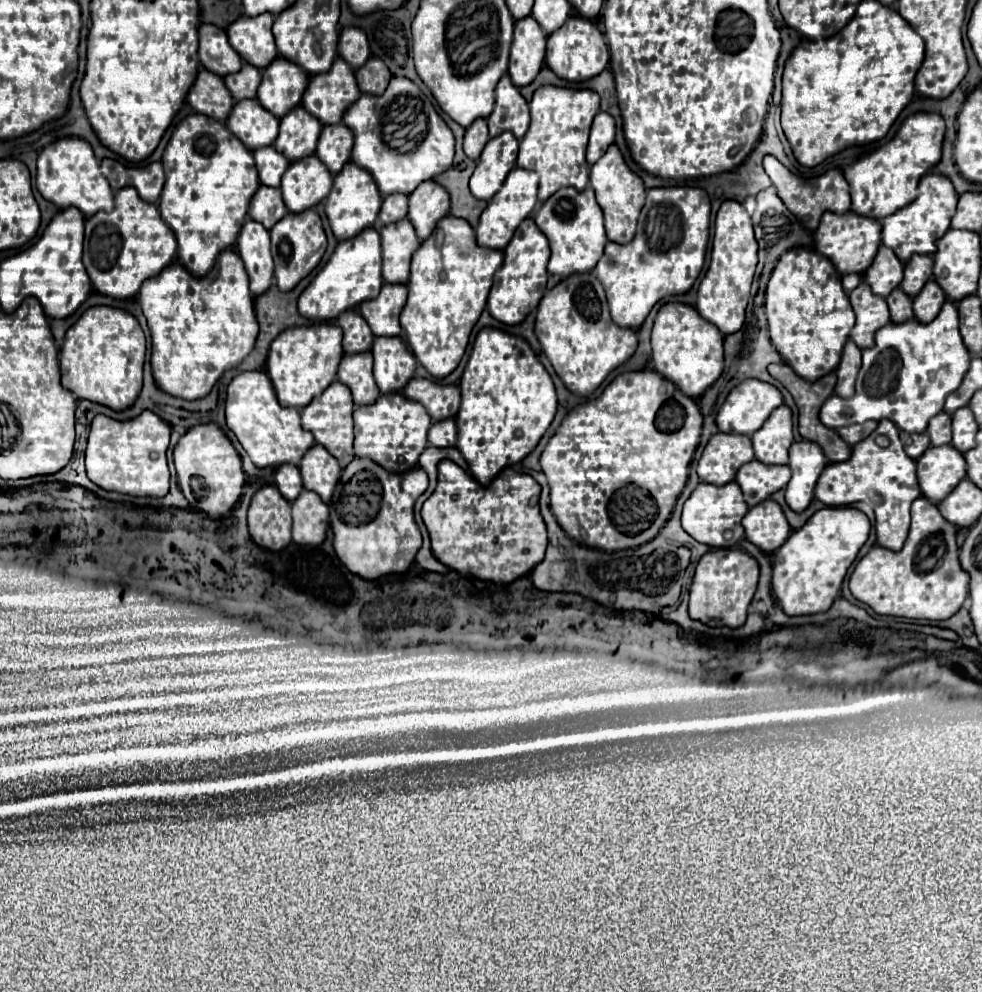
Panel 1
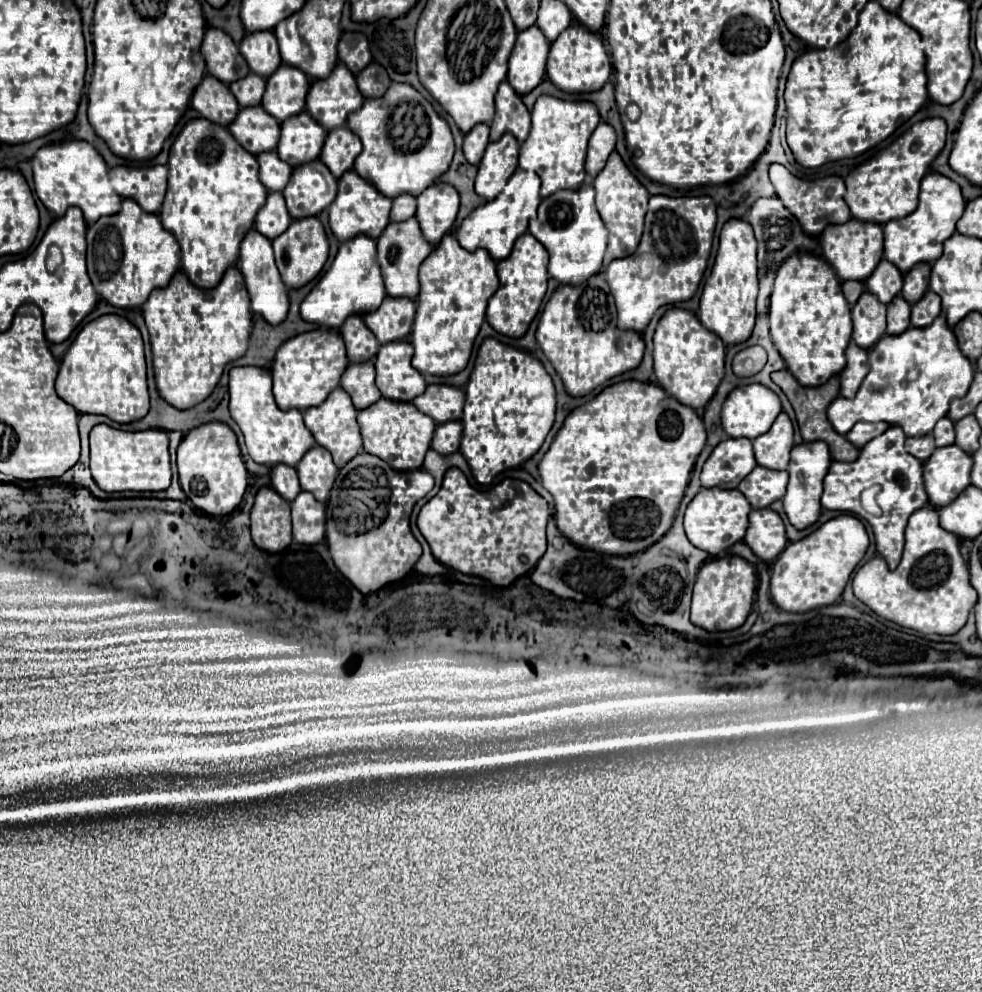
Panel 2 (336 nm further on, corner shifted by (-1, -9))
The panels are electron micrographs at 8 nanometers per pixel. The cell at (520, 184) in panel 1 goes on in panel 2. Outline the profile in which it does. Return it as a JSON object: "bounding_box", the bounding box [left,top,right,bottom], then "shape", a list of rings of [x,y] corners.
{"bounding_box":[455,170,541,260],"shape":[[[517,170],[505,190],[491,202],[487,202],[485,206],[479,206],[475,208],[461,224],[461,228],[455,232],[459,244],[473,252],[477,248],[485,248],[493,260],[503,260],[509,256],[515,240],[527,232],[527,224],[531,218],[537,216],[537,206],[541,202],[541,196],[539,196],[539,186],[541,186],[541,180],[535,172],[527,172],[527,170]]]}

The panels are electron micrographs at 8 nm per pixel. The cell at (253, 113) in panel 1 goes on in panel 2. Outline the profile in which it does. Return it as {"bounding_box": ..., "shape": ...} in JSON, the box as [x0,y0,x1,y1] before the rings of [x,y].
{"bounding_box":[229,106,279,154],"shape":[[[261,106],[241,108],[229,126],[235,140],[251,154],[261,154],[277,148],[279,122],[273,120]]]}

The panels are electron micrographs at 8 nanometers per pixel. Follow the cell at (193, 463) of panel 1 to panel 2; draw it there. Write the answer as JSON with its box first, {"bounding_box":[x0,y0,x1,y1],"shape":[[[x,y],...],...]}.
{"bounding_box":[177,422,247,516],"shape":[[[209,422],[193,428],[177,448],[177,468],[179,482],[187,498],[193,502],[195,508],[211,516],[231,514],[245,494],[247,470],[241,458],[237,436],[227,424]]]}

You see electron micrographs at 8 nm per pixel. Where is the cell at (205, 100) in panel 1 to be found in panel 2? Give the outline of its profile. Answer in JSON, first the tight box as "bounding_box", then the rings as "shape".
{"bounding_box":[191,76,239,126],"shape":[[[213,76],[203,78],[193,94],[191,104],[203,118],[221,126],[229,126],[239,112],[239,104],[237,100],[233,100],[227,84]]]}

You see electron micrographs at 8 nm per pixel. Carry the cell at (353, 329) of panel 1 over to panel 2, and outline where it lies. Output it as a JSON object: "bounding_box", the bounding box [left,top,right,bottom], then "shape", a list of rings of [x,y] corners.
{"bounding_box":[341,316,379,362],"shape":[[[349,316],[349,320],[345,320],[345,324],[341,326],[341,336],[347,346],[349,362],[367,362],[379,350],[377,338],[373,336],[373,332],[369,332],[361,316]]]}

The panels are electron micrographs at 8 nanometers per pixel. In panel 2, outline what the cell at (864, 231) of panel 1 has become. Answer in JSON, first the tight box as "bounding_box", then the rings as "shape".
{"bounding_box":[821,218,883,280],"shape":[[[851,218],[845,224],[829,224],[821,234],[821,248],[827,262],[835,268],[841,280],[867,280],[883,256],[883,228],[875,222]]]}

